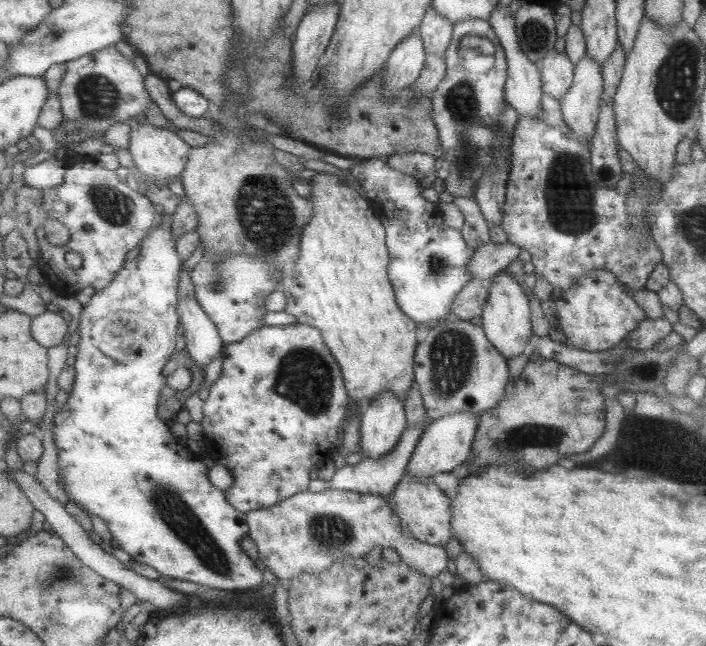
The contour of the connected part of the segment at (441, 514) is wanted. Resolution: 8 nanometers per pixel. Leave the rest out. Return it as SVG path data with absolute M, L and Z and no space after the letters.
M407 472L402 479L399 490L393 496L385 496L390 501L390 506L396 509L396 513L402 520L402 530L422 542L434 544L434 546L447 547L453 536L453 512L450 504L450 496L436 484L434 477L417 478Z

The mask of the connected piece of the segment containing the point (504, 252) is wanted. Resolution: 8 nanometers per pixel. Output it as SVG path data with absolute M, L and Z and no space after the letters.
M490 240L484 246L475 249L473 259L469 264L469 271L474 279L492 278L516 260L520 251L521 248L513 242L496 244Z

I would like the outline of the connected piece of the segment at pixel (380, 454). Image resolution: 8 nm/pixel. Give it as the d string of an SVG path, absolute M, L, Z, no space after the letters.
M391 390L370 402L362 413L360 445L364 458L384 458L409 429L407 403Z

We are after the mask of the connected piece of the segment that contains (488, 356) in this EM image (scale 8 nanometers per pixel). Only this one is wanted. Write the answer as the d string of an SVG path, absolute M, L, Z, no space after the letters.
M458 319L448 321L448 324L440 324L432 330L430 338L426 342L422 340L420 352L417 354L417 384L421 388L431 420L440 420L455 412L473 412L478 416L497 406L505 396L505 388L508 386L509 366L504 356L494 348L493 343L485 335L485 329L481 325L472 324L470 321Z

